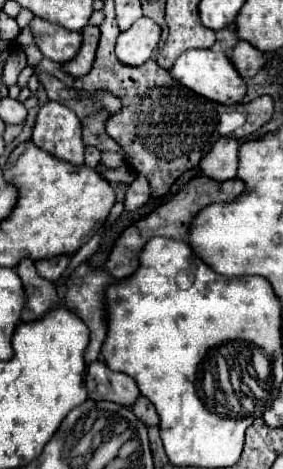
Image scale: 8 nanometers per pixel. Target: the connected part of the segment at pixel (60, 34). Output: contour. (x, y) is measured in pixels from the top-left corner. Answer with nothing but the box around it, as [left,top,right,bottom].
[30,17,82,63]

